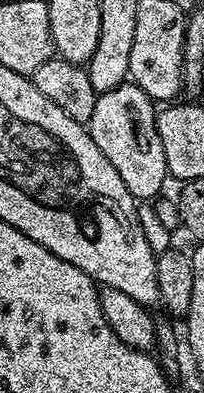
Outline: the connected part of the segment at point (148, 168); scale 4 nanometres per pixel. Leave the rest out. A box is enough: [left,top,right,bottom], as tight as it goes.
[88,80,168,200]

